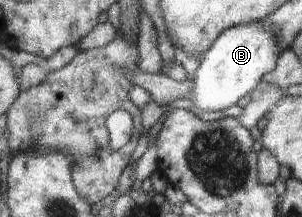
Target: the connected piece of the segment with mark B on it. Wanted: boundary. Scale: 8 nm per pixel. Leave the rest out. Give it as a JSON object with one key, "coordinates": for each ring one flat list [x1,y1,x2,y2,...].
{"coordinates":[[267,19,237,25,222,33,216,44,204,55,201,69,194,78,192,101,201,111,225,111,253,93,265,76,279,67,285,45,281,33,267,27]]}

